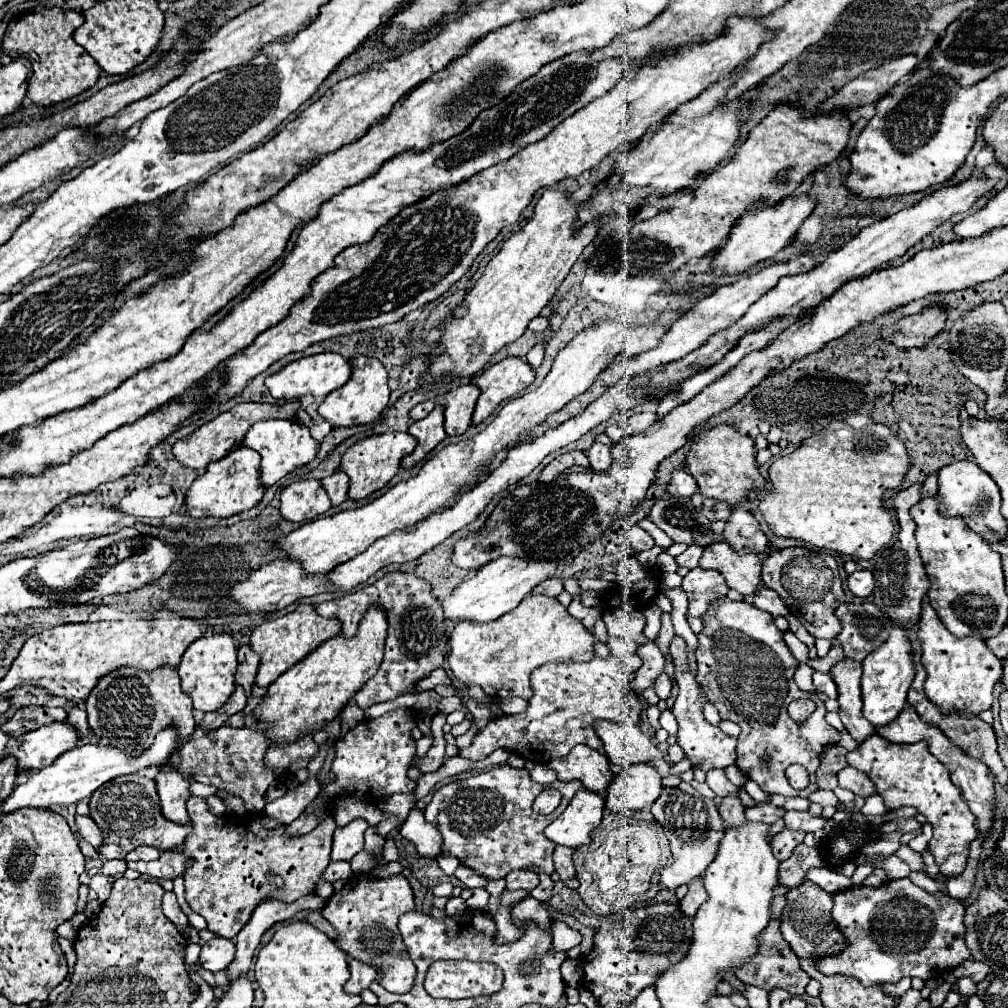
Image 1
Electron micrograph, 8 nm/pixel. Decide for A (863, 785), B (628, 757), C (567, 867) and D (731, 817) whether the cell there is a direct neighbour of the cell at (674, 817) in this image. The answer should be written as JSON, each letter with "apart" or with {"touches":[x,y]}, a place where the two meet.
{"A":"apart","B":"apart","C":"apart","D":{"touches":[721,817]}}

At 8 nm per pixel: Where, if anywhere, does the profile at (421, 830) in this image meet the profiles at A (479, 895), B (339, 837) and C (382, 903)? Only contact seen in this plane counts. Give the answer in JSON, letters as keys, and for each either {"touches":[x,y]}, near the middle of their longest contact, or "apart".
{"A":"apart","B":"apart","C":"apart"}

